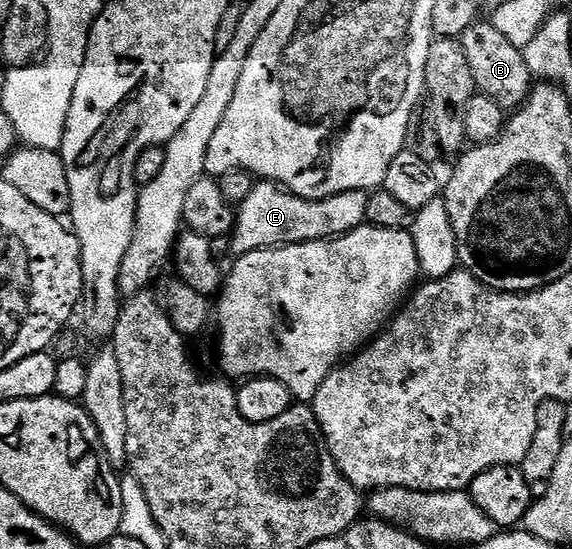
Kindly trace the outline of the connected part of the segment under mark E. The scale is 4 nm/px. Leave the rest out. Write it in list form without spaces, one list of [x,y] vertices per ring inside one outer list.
[[[255,181],[248,200],[236,208],[234,228],[228,243],[235,255],[261,250],[274,250],[277,246],[299,246],[301,242],[324,242],[351,234],[366,222],[370,194],[365,190],[349,190],[327,198],[301,198],[275,182]]]

